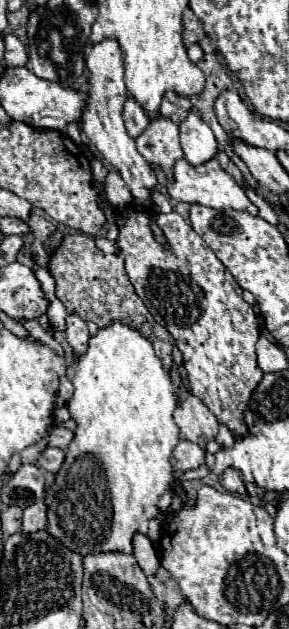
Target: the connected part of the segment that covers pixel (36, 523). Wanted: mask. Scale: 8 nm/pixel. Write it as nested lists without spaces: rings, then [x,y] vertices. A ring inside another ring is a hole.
[[[45,501],[33,503],[23,511],[23,533],[35,533],[47,527],[47,507]]]

